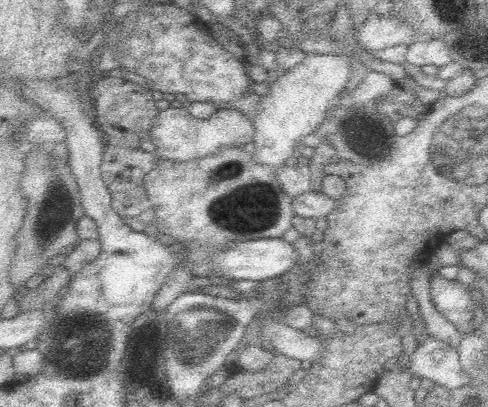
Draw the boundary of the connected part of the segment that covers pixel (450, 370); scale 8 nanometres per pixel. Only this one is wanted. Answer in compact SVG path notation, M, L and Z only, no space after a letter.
M430 336L413 352L406 369L450 390L470 382L470 375L460 363L457 348Z

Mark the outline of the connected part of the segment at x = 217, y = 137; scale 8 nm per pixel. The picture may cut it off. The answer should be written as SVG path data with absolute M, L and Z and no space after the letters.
M170 106L156 115L149 140L155 145L154 154L159 160L186 162L186 160L194 160L194 158L204 158L226 146L244 147L245 144L253 143L256 133L253 120L252 117L233 108L218 109L210 118L200 120L190 114L189 108L172 108Z

